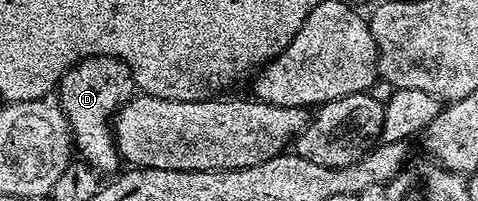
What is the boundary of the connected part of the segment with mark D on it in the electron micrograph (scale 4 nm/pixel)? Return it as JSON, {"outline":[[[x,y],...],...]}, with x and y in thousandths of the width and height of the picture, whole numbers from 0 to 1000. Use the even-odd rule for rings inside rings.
{"outline":[[[236,279],[176,289],[123,403],[119,522],[149,627],[155,741],[163,781],[207,851],[209,871],[232,876],[251,841],[253,791],[249,741],[241,731],[236,592],[253,532],[274,502],[285,448],[266,323]]]}

